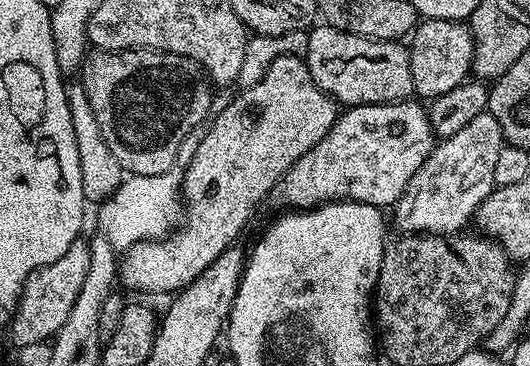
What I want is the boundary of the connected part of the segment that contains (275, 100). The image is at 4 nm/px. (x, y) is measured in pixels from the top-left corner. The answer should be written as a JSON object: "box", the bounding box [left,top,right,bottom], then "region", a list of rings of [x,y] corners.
{"box":[120,54,340,295],"region":[[[296,54],[274,60],[259,82],[238,93],[242,94],[234,94],[228,106],[213,115],[212,121],[205,127],[203,142],[181,175],[184,221],[169,236],[161,240],[138,242],[121,255],[120,282],[127,286],[127,291],[147,290],[150,294],[169,295],[199,278],[216,260],[216,256],[239,241],[238,233],[249,224],[258,205],[271,197],[274,185],[284,176],[284,172],[288,172],[288,168],[292,168],[292,164],[296,164],[304,152],[312,152],[312,148],[316,148],[316,144],[328,136],[340,113],[339,103],[314,83],[312,72]]]}

